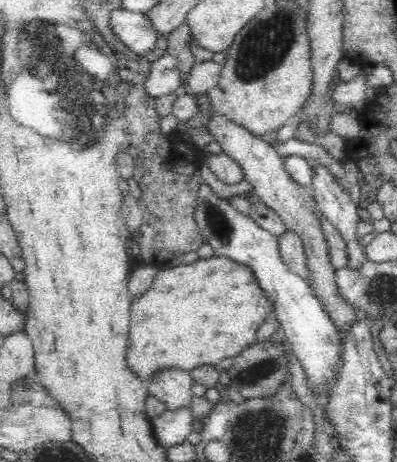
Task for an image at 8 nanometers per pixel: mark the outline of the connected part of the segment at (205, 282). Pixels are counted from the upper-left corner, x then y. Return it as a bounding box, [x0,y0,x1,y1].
[126,256,273,382]

